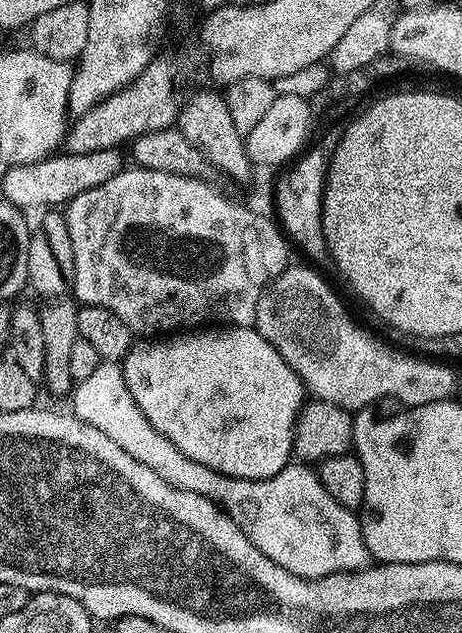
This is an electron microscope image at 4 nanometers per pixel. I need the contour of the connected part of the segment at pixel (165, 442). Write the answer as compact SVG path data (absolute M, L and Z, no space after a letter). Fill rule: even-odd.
M102 361L97 371L74 386L69 400L75 416L113 439L113 443L117 443L125 455L133 455L137 463L153 467L165 483L215 502L245 531L249 543L253 543L261 555L273 559L273 563L285 567L285 571L315 581L325 575L355 573L368 568L372 556L365 547L362 520L356 510L341 507L341 503L325 491L318 472L310 464L288 463L269 479L250 481L218 473L189 459L145 419L141 407L137 407L133 395L129 395L123 366L118 361Z

